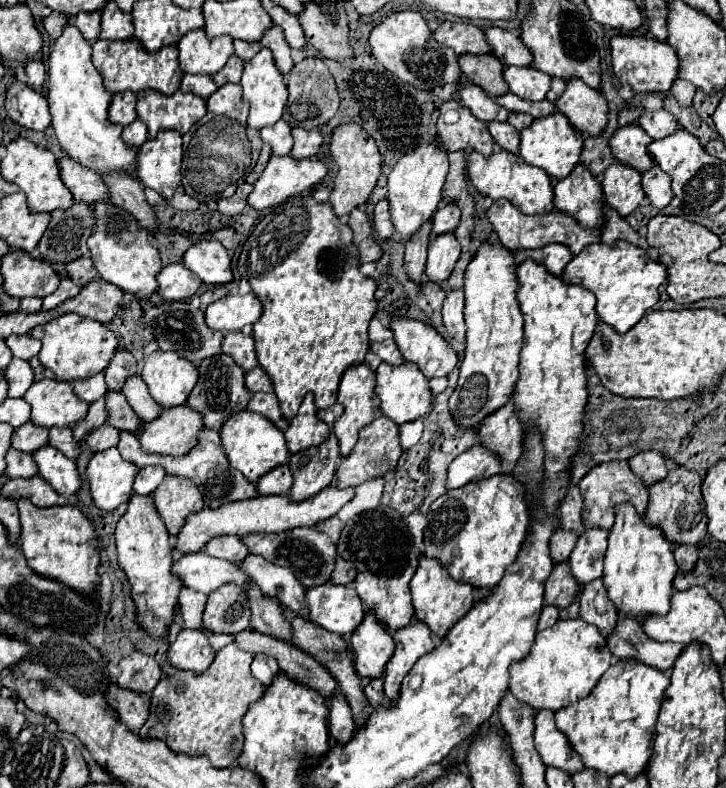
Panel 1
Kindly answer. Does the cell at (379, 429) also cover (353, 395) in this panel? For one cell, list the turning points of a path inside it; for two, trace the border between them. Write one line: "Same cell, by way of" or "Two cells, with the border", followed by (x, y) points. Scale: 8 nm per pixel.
Two cells, with the border (342, 458), (351, 455), (352, 450), (355, 448), (355, 445), (359, 440), (359, 433), (368, 424), (371, 424), (377, 417), (380, 417), (382, 414)

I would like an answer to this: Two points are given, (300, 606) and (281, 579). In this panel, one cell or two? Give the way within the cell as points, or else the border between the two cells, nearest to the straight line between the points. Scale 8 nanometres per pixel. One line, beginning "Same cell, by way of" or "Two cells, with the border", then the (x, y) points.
Same cell, by way of (290, 592)

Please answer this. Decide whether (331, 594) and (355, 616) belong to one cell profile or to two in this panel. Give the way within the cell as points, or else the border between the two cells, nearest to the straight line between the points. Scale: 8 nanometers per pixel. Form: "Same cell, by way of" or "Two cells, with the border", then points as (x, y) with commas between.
Same cell, by way of (337, 612), (357, 613)

